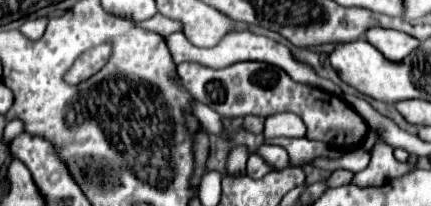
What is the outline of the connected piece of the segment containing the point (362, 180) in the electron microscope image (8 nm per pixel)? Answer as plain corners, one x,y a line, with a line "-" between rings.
377,140
377,144
371,150
371,162
365,170
357,172
353,176
355,186
361,188
371,188
371,186
381,186
387,180
399,178
403,174
409,174
415,166
411,166
409,162
399,162
393,156
393,148
389,148
387,144
383,144
381,140

